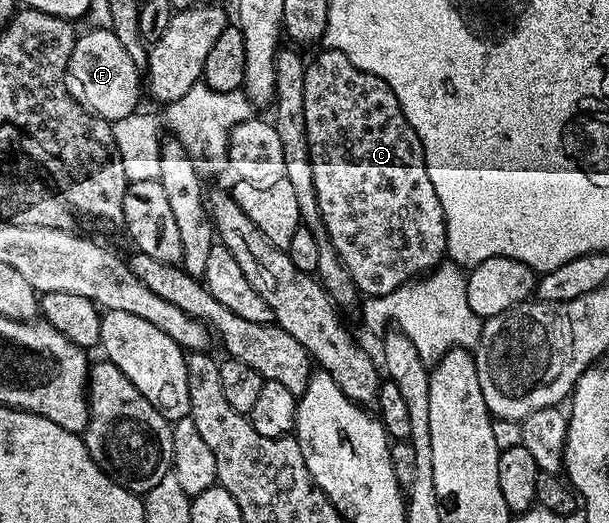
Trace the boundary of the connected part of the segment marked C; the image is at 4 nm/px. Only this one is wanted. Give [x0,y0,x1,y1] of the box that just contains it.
[303,48,449,297]

